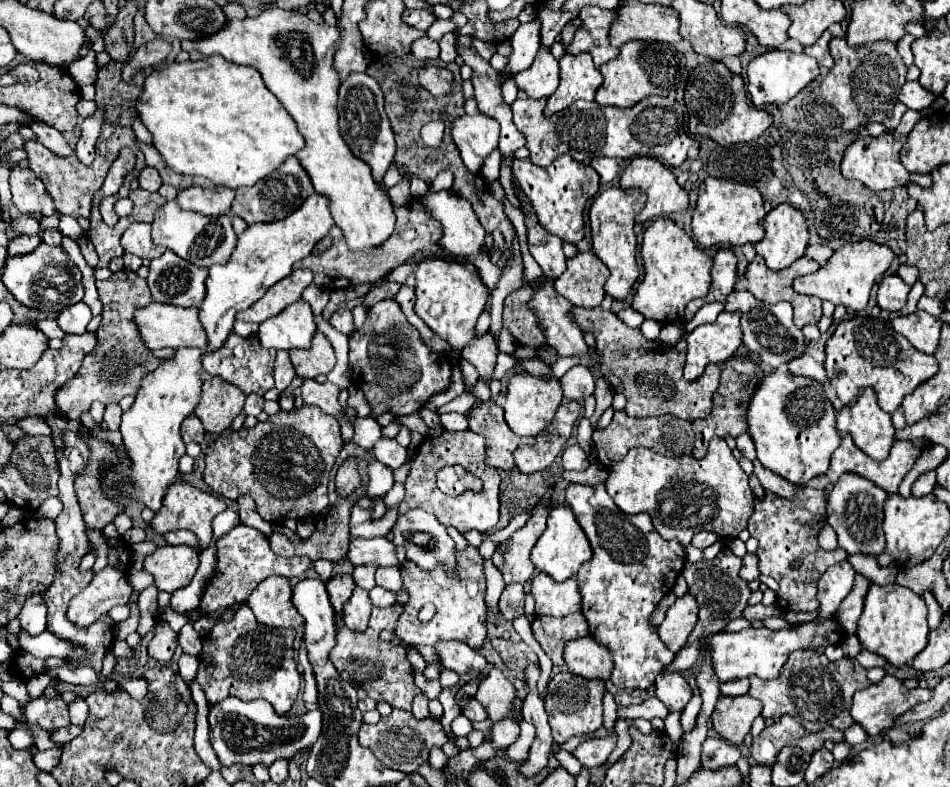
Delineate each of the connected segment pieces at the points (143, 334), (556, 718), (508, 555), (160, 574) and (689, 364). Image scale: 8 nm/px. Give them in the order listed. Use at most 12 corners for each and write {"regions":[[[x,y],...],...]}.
{"regions":[[[136,308],[146,348],[206,346],[196,308]],[[560,672],[546,686],[554,742],[602,726],[602,680]],[[548,508],[496,548],[491,560],[506,584],[532,576],[530,550],[546,530]],[[160,546],[144,560],[158,590],[190,584],[198,550]],[[740,314],[688,334],[684,378],[722,364],[742,344]]]}

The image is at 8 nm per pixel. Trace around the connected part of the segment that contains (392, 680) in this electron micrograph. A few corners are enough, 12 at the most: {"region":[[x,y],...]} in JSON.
{"region":[[374,608],[366,632],[342,626],[330,660],[376,702],[410,710],[420,690],[406,648],[382,640],[404,608]]}

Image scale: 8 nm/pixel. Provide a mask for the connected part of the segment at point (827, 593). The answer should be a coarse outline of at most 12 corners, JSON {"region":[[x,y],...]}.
{"region":[[848,562],[818,580],[818,620],[834,616],[854,586]]}

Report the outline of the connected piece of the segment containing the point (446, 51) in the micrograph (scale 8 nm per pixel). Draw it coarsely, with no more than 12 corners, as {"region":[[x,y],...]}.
{"region":[[444,34],[440,40],[440,60],[454,62],[456,34]]}

